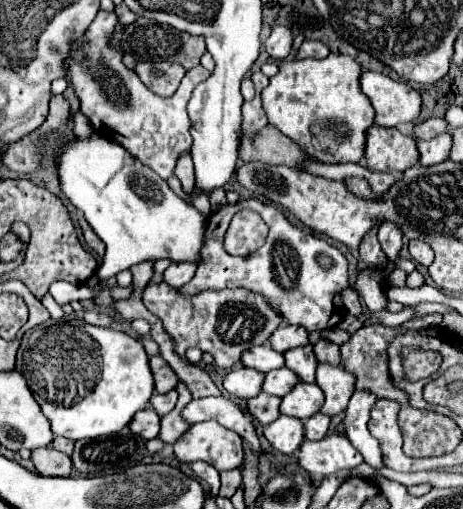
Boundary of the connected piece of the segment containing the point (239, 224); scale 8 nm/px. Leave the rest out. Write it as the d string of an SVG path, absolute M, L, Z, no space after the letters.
M240 210L234 214L230 228L224 236L224 248L228 254L246 256L264 244L268 234L266 222L252 210Z

